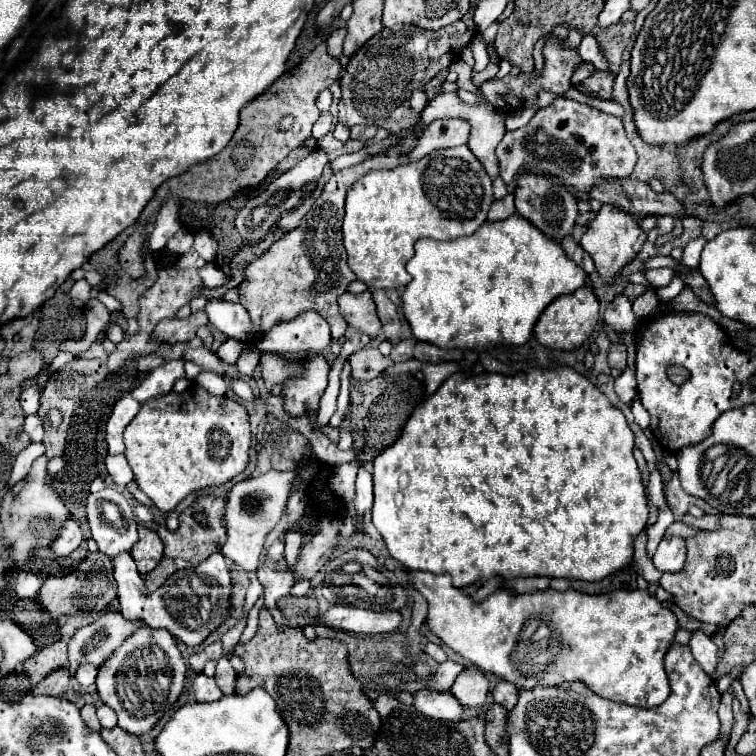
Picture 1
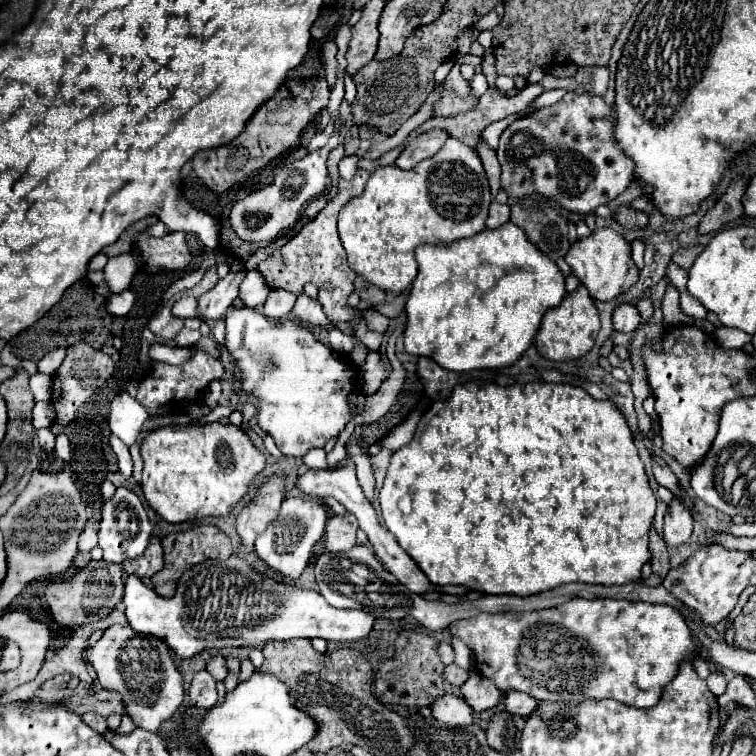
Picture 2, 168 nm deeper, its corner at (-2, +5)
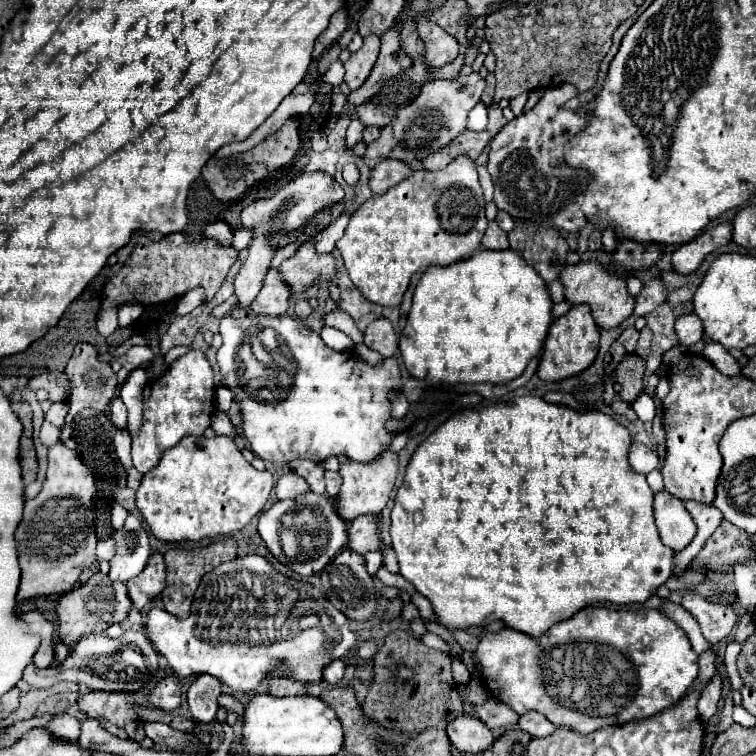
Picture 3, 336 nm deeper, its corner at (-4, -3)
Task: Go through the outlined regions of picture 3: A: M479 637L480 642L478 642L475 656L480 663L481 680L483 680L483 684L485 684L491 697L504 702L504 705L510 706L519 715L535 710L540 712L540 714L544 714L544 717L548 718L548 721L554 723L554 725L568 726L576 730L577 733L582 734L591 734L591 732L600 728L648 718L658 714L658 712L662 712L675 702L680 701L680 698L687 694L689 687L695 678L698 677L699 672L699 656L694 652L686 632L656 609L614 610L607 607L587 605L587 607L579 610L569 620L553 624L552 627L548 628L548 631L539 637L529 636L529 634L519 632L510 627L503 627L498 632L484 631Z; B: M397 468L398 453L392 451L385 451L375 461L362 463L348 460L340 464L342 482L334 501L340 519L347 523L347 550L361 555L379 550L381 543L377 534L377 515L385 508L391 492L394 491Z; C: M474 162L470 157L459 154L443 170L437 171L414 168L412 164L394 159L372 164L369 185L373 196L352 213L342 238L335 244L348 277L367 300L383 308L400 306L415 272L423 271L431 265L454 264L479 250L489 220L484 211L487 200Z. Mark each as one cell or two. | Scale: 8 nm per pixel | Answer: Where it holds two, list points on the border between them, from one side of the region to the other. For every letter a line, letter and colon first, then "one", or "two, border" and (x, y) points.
A: one
B: two, border (376, 515), (358, 515), (347, 523)
C: two, border (415, 168), (410, 175), (390, 188), (381, 193), (373, 194)

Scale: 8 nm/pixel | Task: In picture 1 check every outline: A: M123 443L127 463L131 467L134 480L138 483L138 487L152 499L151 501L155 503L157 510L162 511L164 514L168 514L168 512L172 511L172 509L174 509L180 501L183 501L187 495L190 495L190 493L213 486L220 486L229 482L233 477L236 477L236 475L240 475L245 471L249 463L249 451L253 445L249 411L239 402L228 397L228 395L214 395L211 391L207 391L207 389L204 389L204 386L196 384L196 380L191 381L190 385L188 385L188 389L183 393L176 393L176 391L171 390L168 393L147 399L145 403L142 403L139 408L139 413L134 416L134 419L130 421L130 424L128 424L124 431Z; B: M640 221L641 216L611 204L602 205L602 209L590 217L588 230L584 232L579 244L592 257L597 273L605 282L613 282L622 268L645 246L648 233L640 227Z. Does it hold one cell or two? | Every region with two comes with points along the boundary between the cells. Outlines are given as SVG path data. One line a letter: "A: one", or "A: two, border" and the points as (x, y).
A: one
B: one

